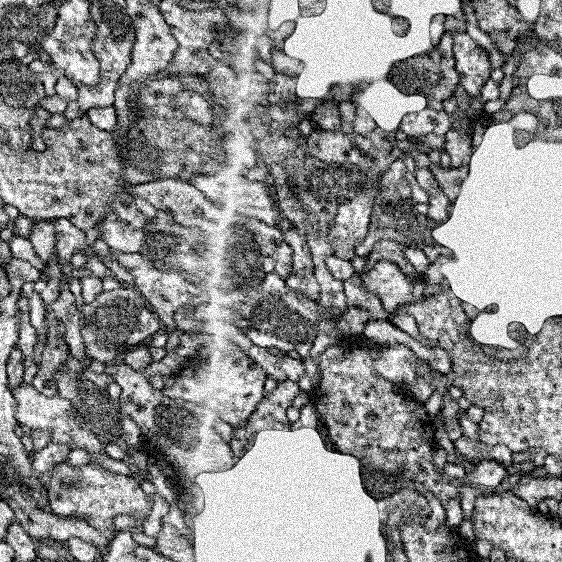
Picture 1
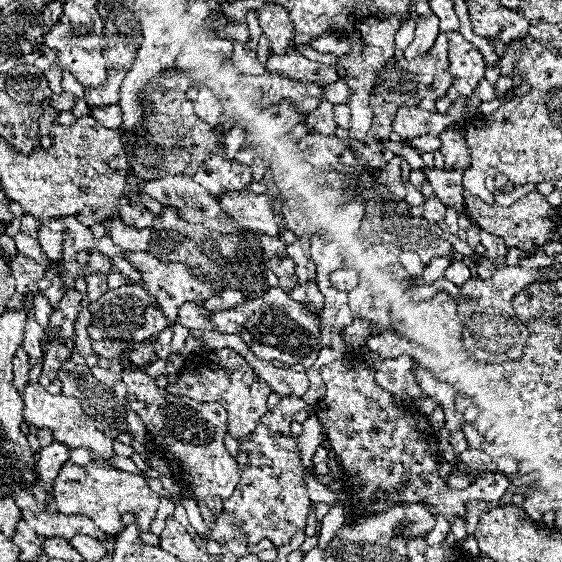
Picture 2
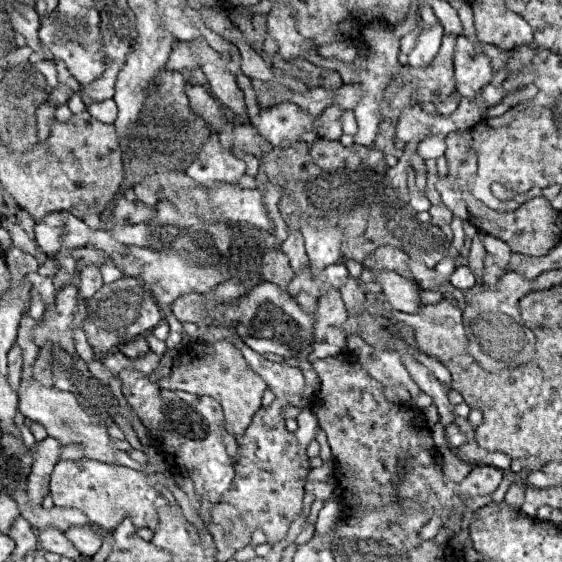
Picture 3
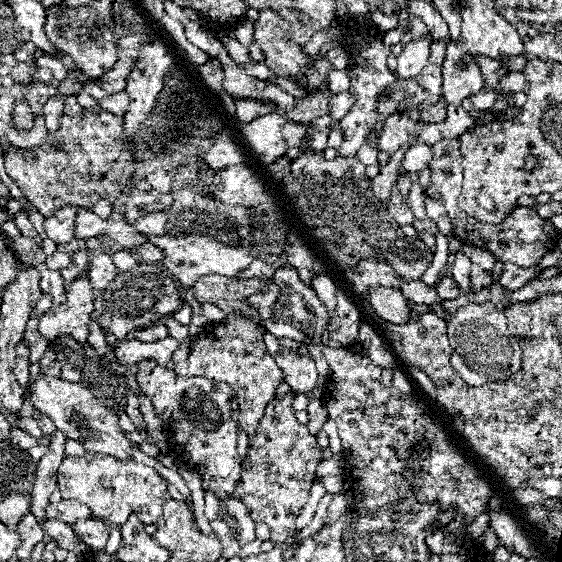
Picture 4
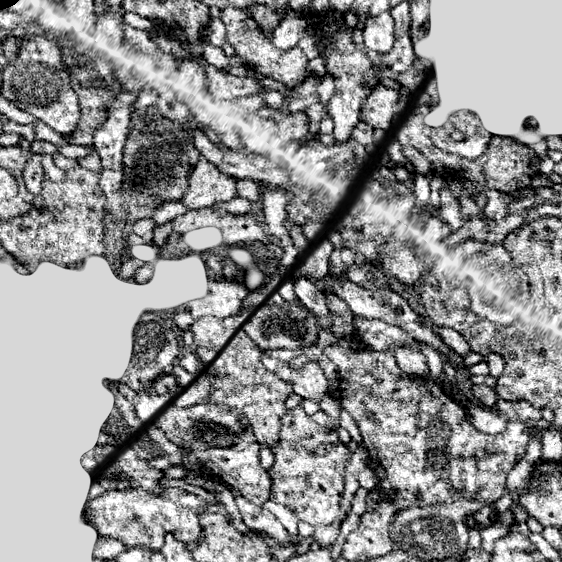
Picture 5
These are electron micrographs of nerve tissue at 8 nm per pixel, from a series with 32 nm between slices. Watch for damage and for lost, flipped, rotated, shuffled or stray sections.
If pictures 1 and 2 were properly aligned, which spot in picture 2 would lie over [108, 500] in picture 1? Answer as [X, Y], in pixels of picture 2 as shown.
[114, 498]

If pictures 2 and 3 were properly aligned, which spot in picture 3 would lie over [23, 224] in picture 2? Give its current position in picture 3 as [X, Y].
[18, 218]

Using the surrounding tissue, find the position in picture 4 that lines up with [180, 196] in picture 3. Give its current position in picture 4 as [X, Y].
[197, 183]

